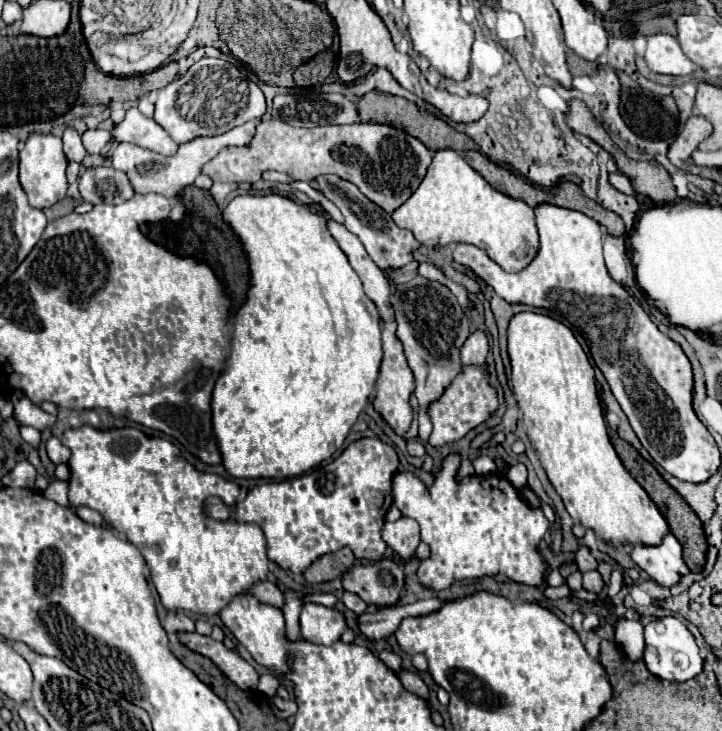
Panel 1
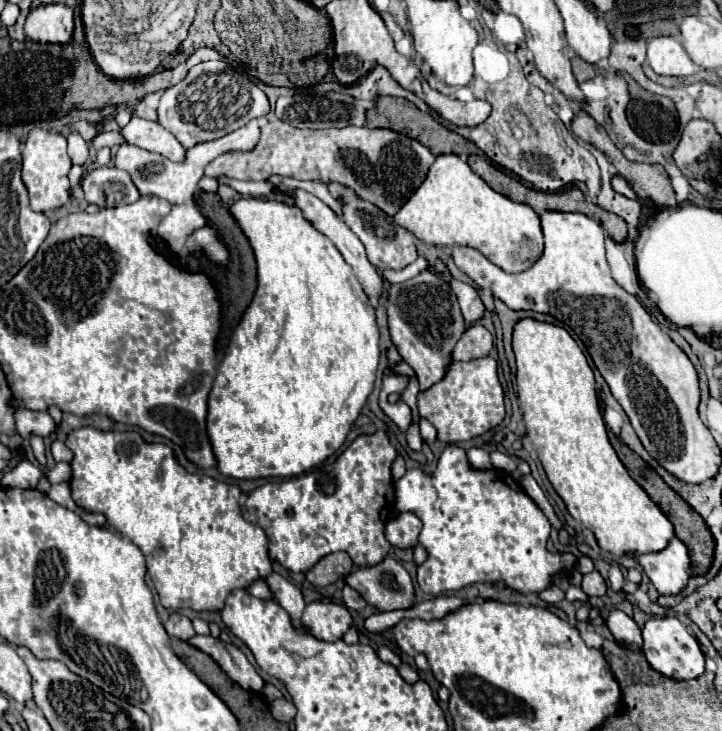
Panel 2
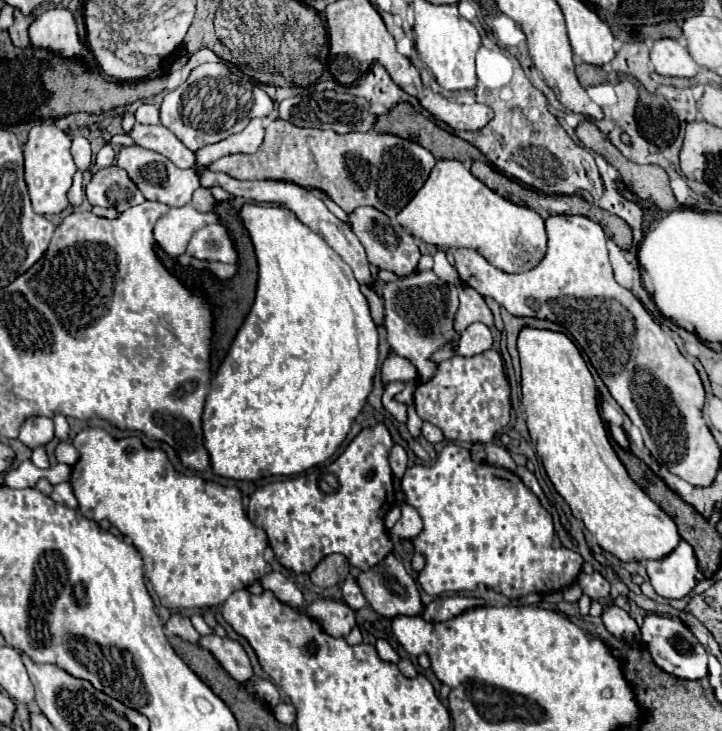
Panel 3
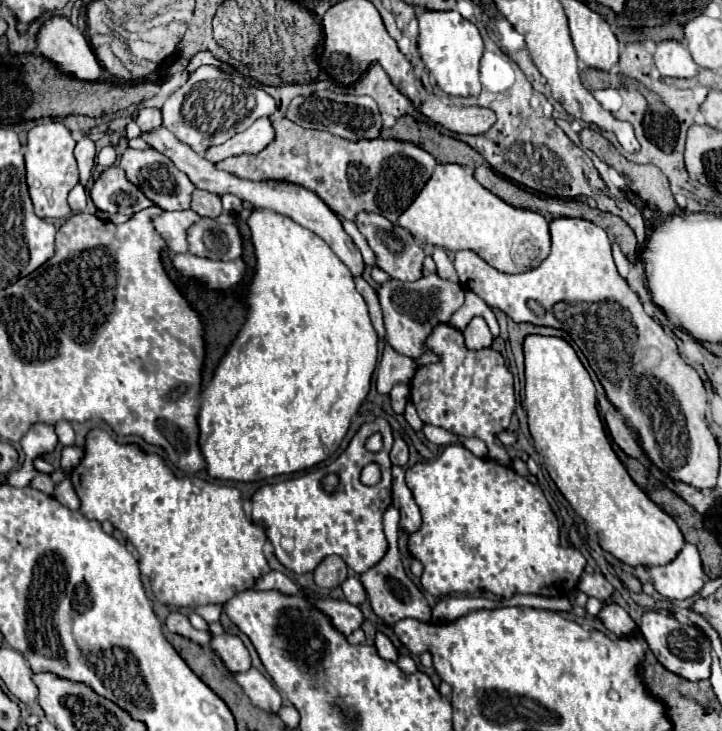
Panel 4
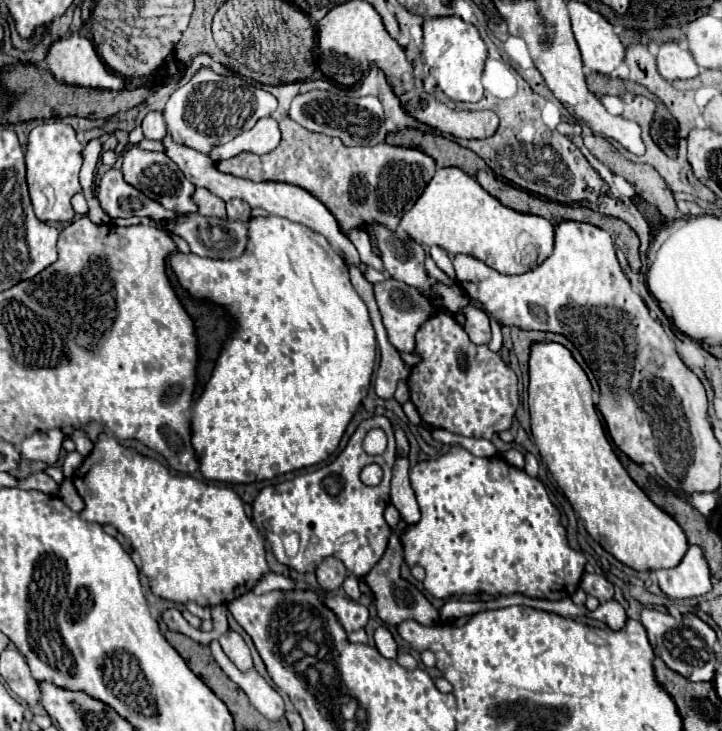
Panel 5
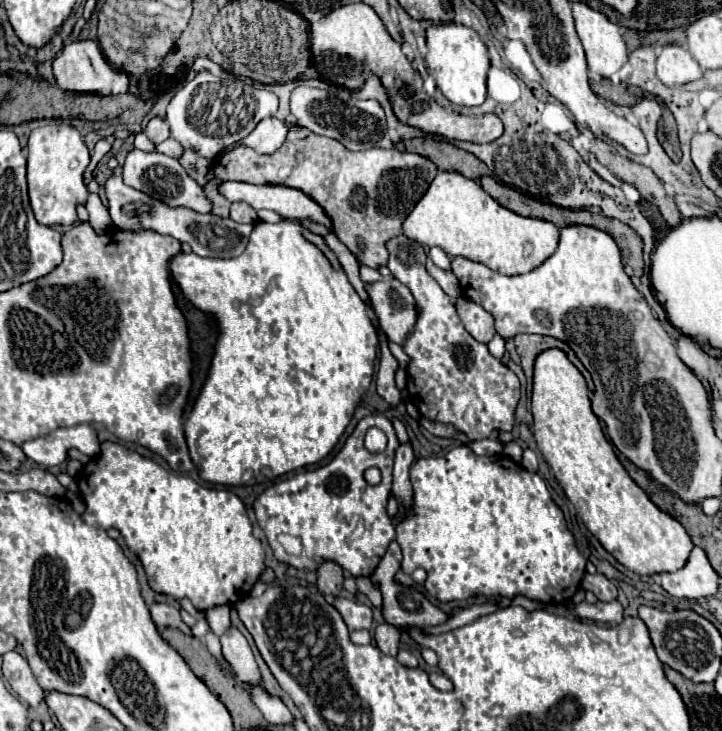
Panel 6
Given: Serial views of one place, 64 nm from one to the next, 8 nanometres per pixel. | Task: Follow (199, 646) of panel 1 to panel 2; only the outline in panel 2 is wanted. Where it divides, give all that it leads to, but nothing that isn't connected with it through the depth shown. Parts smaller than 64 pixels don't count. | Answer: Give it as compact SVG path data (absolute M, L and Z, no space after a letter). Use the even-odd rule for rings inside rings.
M194 636L190 644L200 648L202 652L208 652L220 664L220 668L244 690L260 692L260 688L264 686L264 680L258 676L258 672L238 646L226 644L214 636Z

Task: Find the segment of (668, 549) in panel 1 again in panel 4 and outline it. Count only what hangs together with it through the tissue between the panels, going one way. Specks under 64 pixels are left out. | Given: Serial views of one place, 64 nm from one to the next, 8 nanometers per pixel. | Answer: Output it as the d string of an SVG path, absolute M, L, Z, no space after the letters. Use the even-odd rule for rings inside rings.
M686 544L672 564L652 566L650 574L654 588L670 600L690 598L698 594L706 582L700 554L694 544Z

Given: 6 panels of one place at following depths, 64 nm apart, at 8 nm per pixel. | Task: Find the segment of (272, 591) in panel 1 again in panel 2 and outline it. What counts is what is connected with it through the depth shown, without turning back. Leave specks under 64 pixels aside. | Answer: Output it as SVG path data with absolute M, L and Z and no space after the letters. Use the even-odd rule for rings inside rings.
M256 580L256 584L252 584L248 588L248 592L252 596L256 596L256 598L272 598L272 592L270 592L270 588L268 588L268 584L264 580Z

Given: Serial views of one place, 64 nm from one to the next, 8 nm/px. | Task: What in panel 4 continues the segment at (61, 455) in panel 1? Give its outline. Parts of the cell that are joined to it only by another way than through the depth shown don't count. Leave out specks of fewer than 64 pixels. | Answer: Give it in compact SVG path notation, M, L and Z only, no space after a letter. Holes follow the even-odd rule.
M68 446L68 448L64 448L64 450L62 450L62 470L64 470L66 474L70 474L70 472L80 464L82 454L84 454L84 452L82 452L78 446Z

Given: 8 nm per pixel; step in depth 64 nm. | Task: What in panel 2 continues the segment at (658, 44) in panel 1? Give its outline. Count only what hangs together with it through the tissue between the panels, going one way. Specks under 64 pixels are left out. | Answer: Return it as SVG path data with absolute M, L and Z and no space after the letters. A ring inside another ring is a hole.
M660 36L648 44L648 64L662 76L690 76L700 68L690 60L678 38Z

